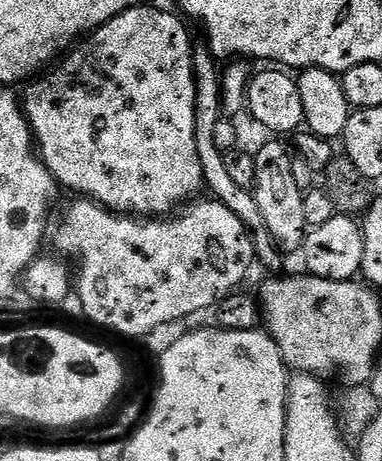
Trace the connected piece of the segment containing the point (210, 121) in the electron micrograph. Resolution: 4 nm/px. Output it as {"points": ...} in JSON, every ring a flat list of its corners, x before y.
{"points":[[197,44,193,48,193,71,197,81,197,127,195,128,195,144,199,152,199,164,201,165,201,176,206,187,214,193,212,194,218,201,235,212,241,224,249,231,249,236,253,239,253,249,256,259,261,261,275,272,280,264,282,255,277,249,274,240,266,228,266,222,261,216,259,206,257,206,254,193,250,189,240,188,236,184,225,167,226,155,215,144,215,124,222,121,223,103,221,100,221,75,222,71,217,70,218,63,209,51,208,45]]}

